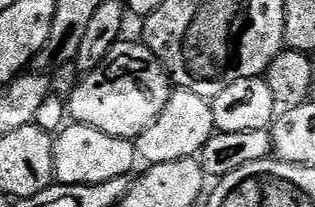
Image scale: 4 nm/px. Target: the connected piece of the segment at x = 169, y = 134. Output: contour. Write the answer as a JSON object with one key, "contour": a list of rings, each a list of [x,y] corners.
{"contour":[[[171,90],[168,105],[164,105],[160,117],[156,117],[156,121],[152,121],[152,125],[148,125],[148,129],[144,129],[144,133],[133,140],[137,158],[149,165],[201,156],[204,145],[208,145],[208,141],[216,133],[210,104],[211,100],[191,91]]]}

